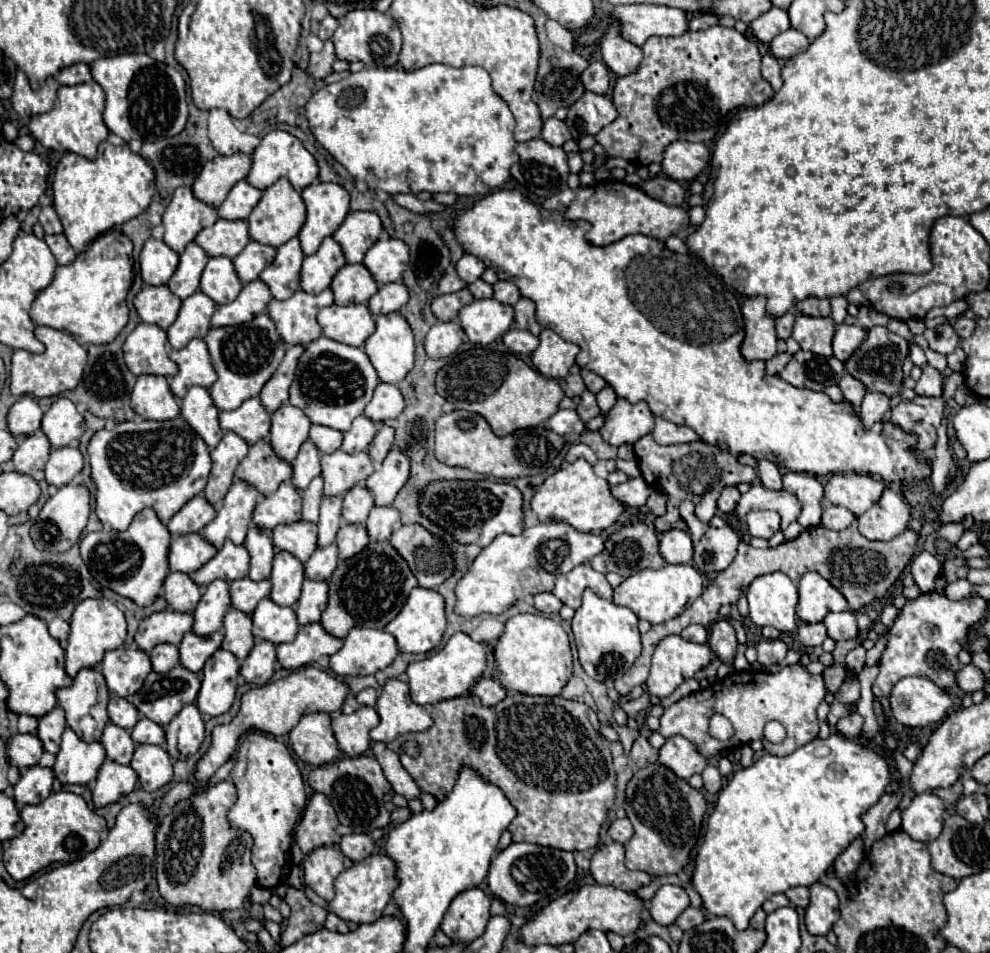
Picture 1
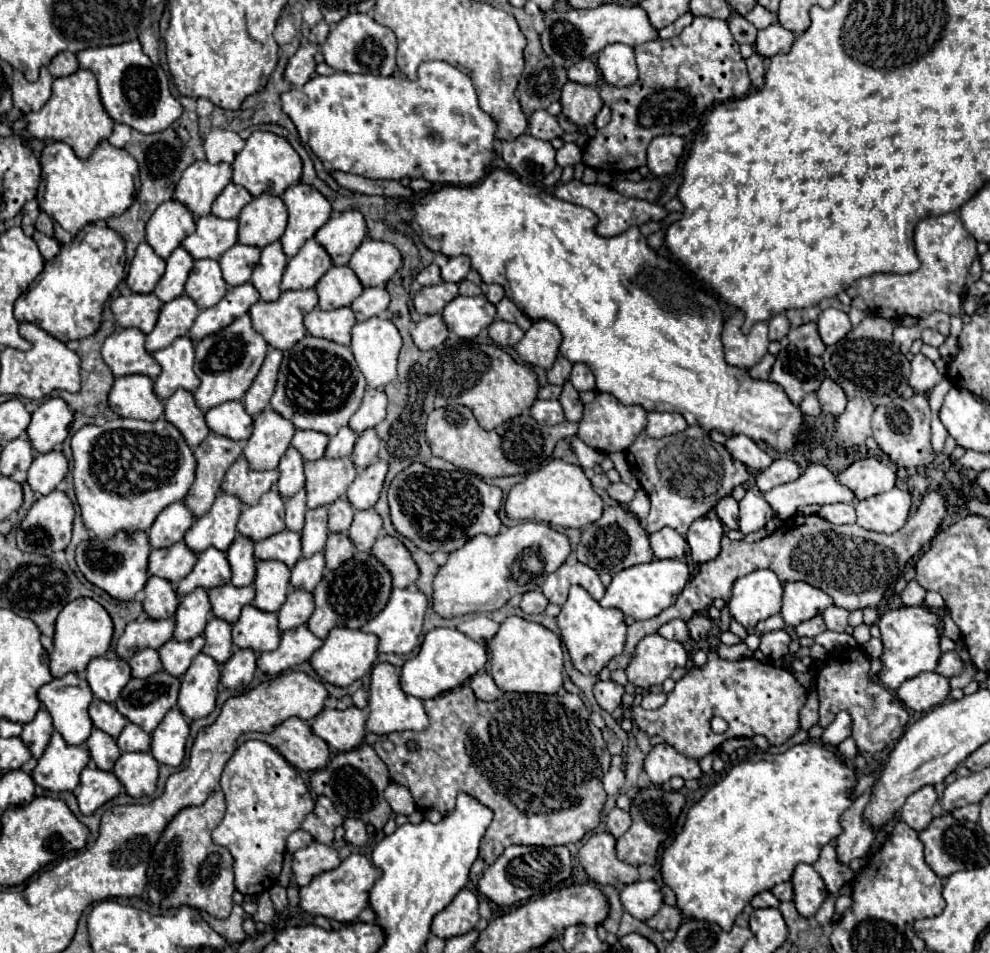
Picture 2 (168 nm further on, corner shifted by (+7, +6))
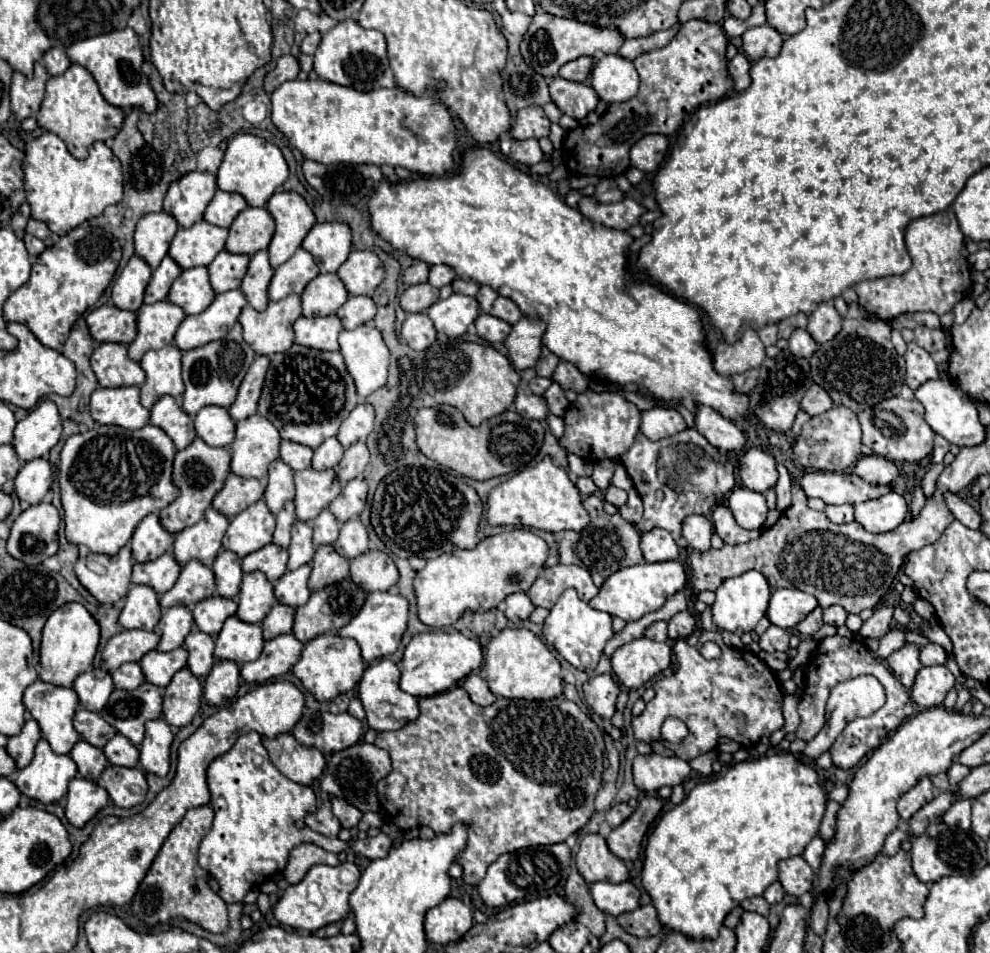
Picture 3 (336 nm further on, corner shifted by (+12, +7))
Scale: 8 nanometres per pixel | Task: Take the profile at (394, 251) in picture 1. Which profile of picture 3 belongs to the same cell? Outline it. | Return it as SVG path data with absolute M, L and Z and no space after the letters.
M352 249L346 263L336 271L350 295L372 295L382 283L384 271L376 253Z

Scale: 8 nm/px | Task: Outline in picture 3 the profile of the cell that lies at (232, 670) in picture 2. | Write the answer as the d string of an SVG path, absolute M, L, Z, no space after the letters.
M216 661L204 679L204 699L208 705L224 705L236 697L240 667L230 661Z

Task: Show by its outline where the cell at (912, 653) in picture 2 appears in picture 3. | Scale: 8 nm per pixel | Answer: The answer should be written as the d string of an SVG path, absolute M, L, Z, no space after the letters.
M908 643L904 649L892 653L888 657L888 663L896 675L896 679L906 687L912 689L916 673L922 669L922 663L918 659L918 647L914 643Z

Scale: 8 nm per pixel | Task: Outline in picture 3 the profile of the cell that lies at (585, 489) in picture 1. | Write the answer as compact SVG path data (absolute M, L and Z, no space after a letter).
M546 431L546 435L544 435L544 445L542 445L540 453L548 455L548 457L544 457L538 465L523 467L520 471L516 471L508 481L496 485L488 493L488 509L486 509L488 525L492 525L492 527L522 525L528 529L542 529L542 531L558 533L558 531L566 531L566 529L580 531L582 527L586 527L586 523L590 523L590 517L586 515L586 509L582 507L582 497L566 473L568 471L566 451L562 451L562 447L558 445L558 439L550 431Z

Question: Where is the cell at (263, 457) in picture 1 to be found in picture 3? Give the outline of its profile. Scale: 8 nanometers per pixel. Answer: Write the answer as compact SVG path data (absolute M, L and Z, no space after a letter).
M230 473L222 491L214 497L212 507L226 515L228 519L244 511L248 505L256 503L264 495L264 485L258 479L238 479L238 475Z

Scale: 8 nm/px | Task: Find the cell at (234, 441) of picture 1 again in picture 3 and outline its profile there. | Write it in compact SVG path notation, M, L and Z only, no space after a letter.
M196 437L186 449L176 451L172 467L172 481L178 487L180 495L160 511L160 523L166 531L176 535L182 529L198 523L204 517L204 511L212 505L214 495L224 487L224 481L230 473L230 451L226 447L210 447Z

